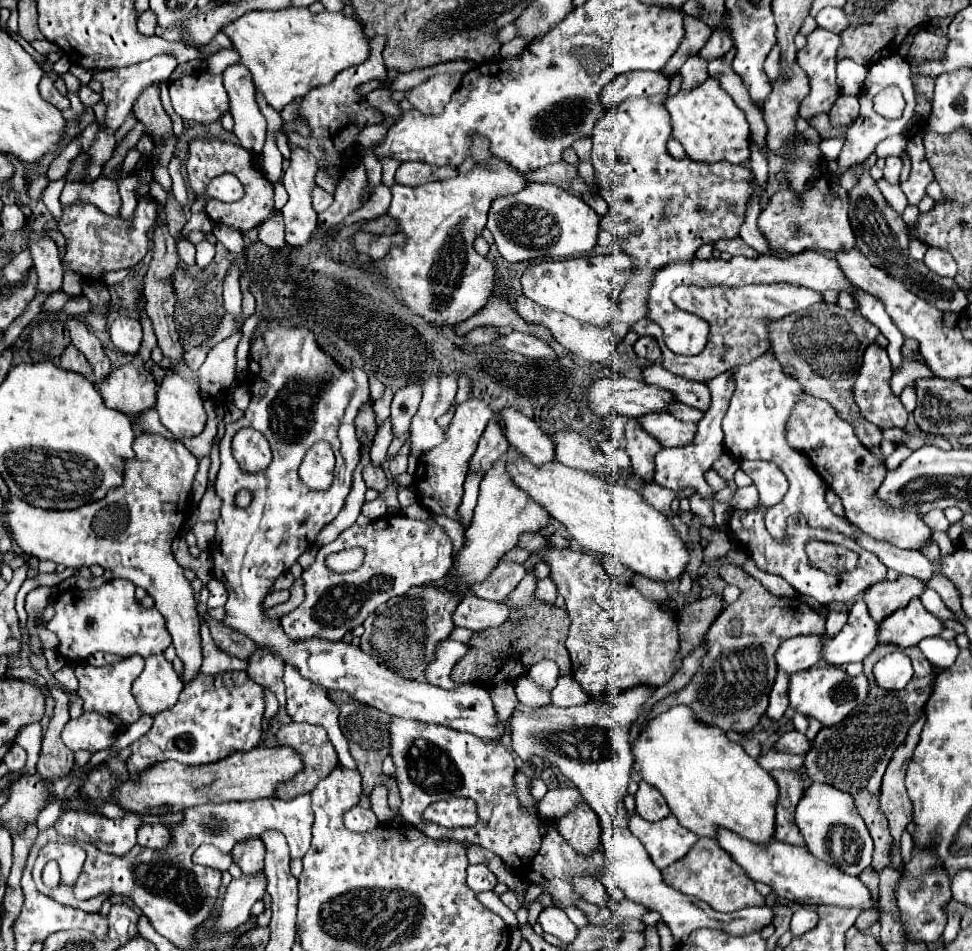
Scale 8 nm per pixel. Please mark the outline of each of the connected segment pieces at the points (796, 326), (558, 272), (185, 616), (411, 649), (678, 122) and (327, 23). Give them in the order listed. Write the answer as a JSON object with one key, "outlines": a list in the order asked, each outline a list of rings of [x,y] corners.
{"outlines":[[[[818,302],[814,306],[810,306],[808,310],[802,310],[802,312],[796,312],[796,314],[790,314],[782,320],[776,320],[770,324],[770,344],[772,344],[772,350],[774,354],[778,356],[784,372],[788,372],[790,376],[798,378],[800,384],[804,386],[804,392],[810,394],[810,396],[816,396],[816,398],[822,398],[826,402],[830,402],[836,412],[854,426],[854,432],[856,436],[860,438],[860,442],[870,448],[880,460],[882,454],[880,454],[880,442],[882,442],[882,430],[874,424],[870,424],[860,412],[858,412],[858,406],[854,404],[854,380],[858,376],[858,368],[862,366],[862,356],[864,356],[864,350],[874,344],[878,336],[878,328],[872,326],[868,320],[864,320],[858,312],[854,310],[846,310],[846,314],[838,308],[838,306],[830,306],[826,302]]],[[[610,252],[590,258],[570,258],[570,260],[548,260],[532,264],[524,270],[520,282],[522,292],[530,300],[550,310],[566,312],[588,324],[608,324],[612,312],[618,306],[622,288],[626,280],[634,274],[634,264],[626,252]]],[[[148,432],[136,436],[134,452],[134,458],[124,460],[122,486],[112,488],[106,498],[76,510],[58,512],[34,508],[18,500],[18,496],[8,494],[4,500],[4,520],[12,540],[36,560],[50,560],[68,568],[98,564],[110,570],[112,578],[126,578],[144,588],[166,618],[176,654],[184,662],[180,678],[184,684],[190,684],[200,674],[204,660],[200,618],[192,584],[174,558],[172,542],[190,512],[190,492],[198,472],[198,460],[182,442]]],[[[414,586],[404,596],[388,600],[376,612],[368,616],[364,622],[366,632],[362,634],[360,648],[370,656],[378,658],[380,664],[398,672],[400,676],[408,676],[408,680],[426,680],[426,664],[434,658],[434,648],[438,642],[450,638],[454,630],[454,608],[458,606],[458,598],[448,590],[442,592],[438,586]]],[[[708,78],[696,88],[680,90],[676,96],[668,96],[664,100],[664,106],[672,118],[672,138],[684,146],[690,160],[700,164],[714,164],[720,160],[742,164],[748,160],[750,128],[746,116],[716,78]]],[[[286,8],[276,12],[252,10],[226,24],[220,32],[230,38],[234,50],[240,54],[240,62],[250,70],[256,90],[278,112],[296,96],[306,96],[312,88],[328,84],[340,70],[362,64],[368,58],[368,40],[362,34],[360,22],[352,16],[344,16],[342,12],[332,14],[324,10],[322,14],[312,14],[308,8]]]]}

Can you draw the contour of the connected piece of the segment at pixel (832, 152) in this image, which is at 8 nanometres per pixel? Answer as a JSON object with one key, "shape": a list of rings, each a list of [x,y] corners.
{"shape":[[[830,138],[830,140],[824,140],[820,144],[820,152],[822,152],[822,158],[824,160],[836,160],[840,150],[842,150],[842,144],[844,144],[844,138]]]}

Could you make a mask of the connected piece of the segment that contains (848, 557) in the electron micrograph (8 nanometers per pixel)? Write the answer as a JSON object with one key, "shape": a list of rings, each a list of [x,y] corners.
{"shape":[[[810,540],[806,544],[806,552],[808,552],[812,566],[816,566],[828,574],[838,574],[838,572],[858,566],[858,554],[848,550],[846,546]]]}

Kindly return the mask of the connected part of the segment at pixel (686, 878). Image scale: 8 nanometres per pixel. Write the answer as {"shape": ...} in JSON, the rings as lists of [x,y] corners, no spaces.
{"shape":[[[698,838],[696,844],[690,848],[690,852],[680,858],[678,862],[670,864],[662,870],[662,878],[666,884],[676,888],[678,892],[684,892],[688,896],[694,896],[710,908],[718,912],[736,912],[748,906],[762,906],[764,896],[760,896],[754,888],[754,882],[742,872],[742,868],[718,846],[714,838]]]}

